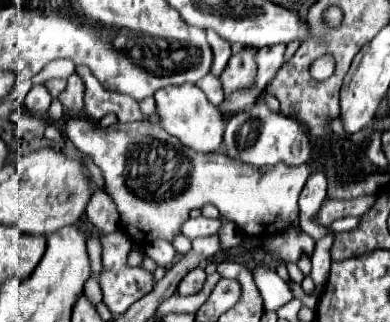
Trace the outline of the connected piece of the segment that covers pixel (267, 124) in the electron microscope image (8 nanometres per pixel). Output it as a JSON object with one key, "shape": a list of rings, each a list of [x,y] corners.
{"shape":[[[258,104],[234,114],[228,120],[224,132],[224,152],[230,158],[254,166],[272,166],[276,162],[296,166],[310,160],[310,138],[294,118],[288,118],[280,112],[270,112],[266,104]]]}

